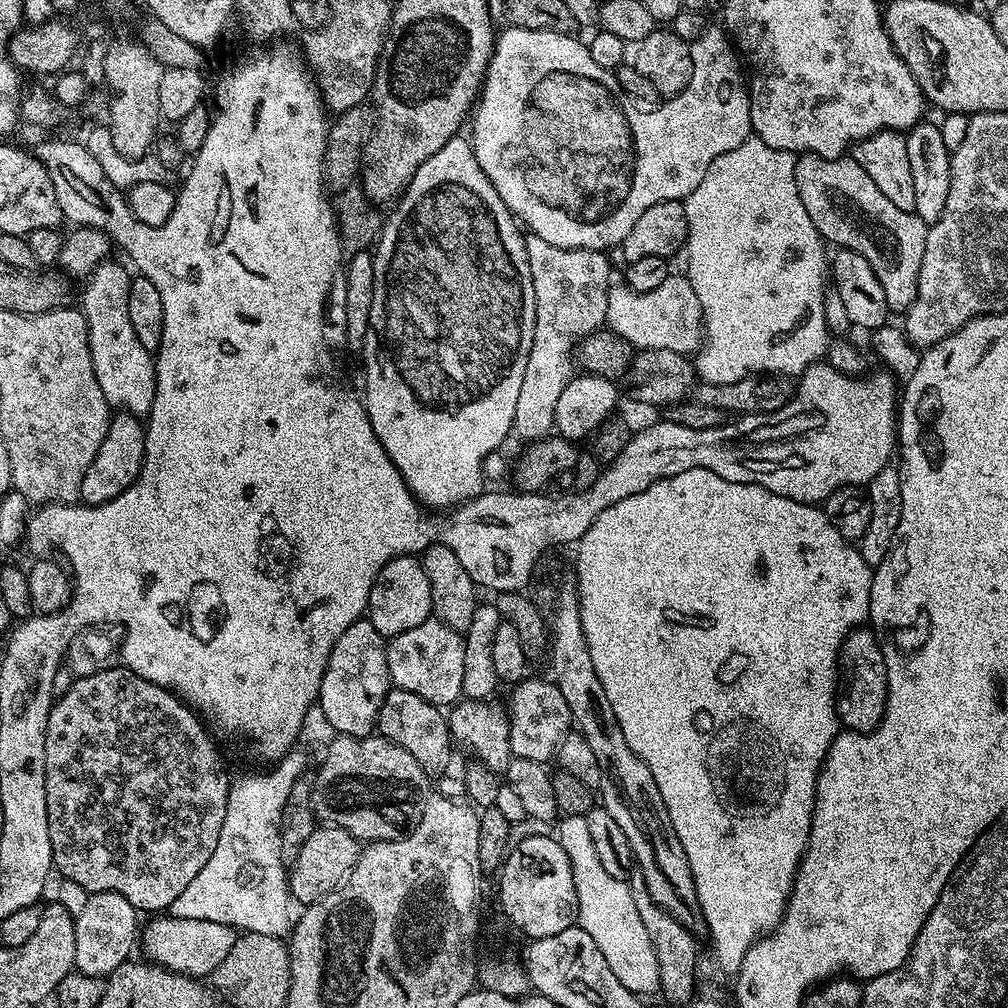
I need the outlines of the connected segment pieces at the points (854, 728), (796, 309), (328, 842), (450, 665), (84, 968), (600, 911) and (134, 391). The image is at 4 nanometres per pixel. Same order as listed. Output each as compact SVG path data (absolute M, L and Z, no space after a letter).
M861 626L854 629L840 648L838 661L838 691L834 697L836 715L850 732L873 732L880 725L886 710L888 679L880 641L873 629Z
M749 138L742 146L734 150L726 150L714 162L710 162L710 170L706 170L706 178L694 186L694 190L682 201L686 210L688 223L688 269L686 275L690 286L694 286L694 294L698 294L698 302L704 315L704 339L694 356L697 377L709 384L732 383L747 376L761 374L779 374L784 378L796 378L805 372L810 365L817 363L827 353L830 333L824 309L824 290L830 284L830 256L826 249L826 241L817 232L814 222L810 222L810 214L806 214L806 206L802 206L802 198L796 185L796 156L783 150L774 150L766 146L766 142Z
M318 826L310 838L306 838L302 850L294 857L288 872L288 891L300 906L316 904L334 890L338 890L350 878L362 851L361 841L341 828Z
M430 618L414 630L391 637L387 641L390 678L395 687L410 690L418 698L437 706L451 706L462 696L464 637L440 620Z
M95 892L90 894L90 898L86 903L86 907L81 914L76 916L75 924L75 969L87 976L103 976L107 977L112 973L118 965L125 963L132 952L132 947L138 944L138 928L136 932L136 919L138 913L134 906L130 906L130 902L126 902L120 894L113 892Z
M568 818L561 819L559 824L558 839L562 850L566 850L566 858L570 858L574 874L576 916L579 926L594 938L595 945L606 958L607 965L619 982L637 994L652 991L655 993L660 983L656 955L650 946L646 926L642 926L642 918L638 918L638 910L634 910L631 887L623 880L610 878L610 874L603 872L595 863L584 864L586 833L583 827L576 826L572 832L573 821Z
M108 258L97 265L86 277L88 285L84 288L84 297L78 301L88 323L90 338L90 358L94 362L94 374L98 378L98 386L102 386L102 394L113 409L129 412L131 416L147 417L154 406L154 390L156 389L156 362L153 353L138 342L133 323L130 322L129 299L132 280L128 276L129 269L115 264Z

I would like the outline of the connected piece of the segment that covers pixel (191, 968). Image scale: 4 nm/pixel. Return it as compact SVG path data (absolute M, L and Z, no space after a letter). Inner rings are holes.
M160 914L148 929L142 932L142 948L149 961L167 968L169 972L177 972L193 978L211 977L218 966L222 966L222 958L230 954L238 935L237 929L222 922L206 922L198 918L178 918L171 914Z

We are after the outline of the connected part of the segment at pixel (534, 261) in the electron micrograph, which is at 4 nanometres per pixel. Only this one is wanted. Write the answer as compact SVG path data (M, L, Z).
M531 234L525 235L524 245L526 246L526 258L530 262L530 278L534 282L534 306L536 307L536 321L534 322L534 338L530 346L530 354L526 358L526 374L522 378L522 390L518 393L518 406L514 406L514 422L512 423L512 432L520 435L524 442L533 440L542 440L549 435L554 428L554 406L558 406L558 398L562 394L562 390L566 390L568 381L574 375L574 349L579 345L584 337L592 332L601 331L606 324L606 302L608 301L608 289L610 287L610 279L608 275L613 275L614 269L608 263L608 257L603 251L595 248L563 248L562 246L550 246L550 242L542 242L542 238Z

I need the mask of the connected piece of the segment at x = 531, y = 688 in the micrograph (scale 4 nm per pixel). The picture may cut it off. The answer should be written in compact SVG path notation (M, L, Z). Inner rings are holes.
M525 678L511 689L512 701L506 704L510 726L510 750L515 758L530 758L544 764L556 755L558 742L573 727L570 706L562 698L562 690L551 679L532 680Z

